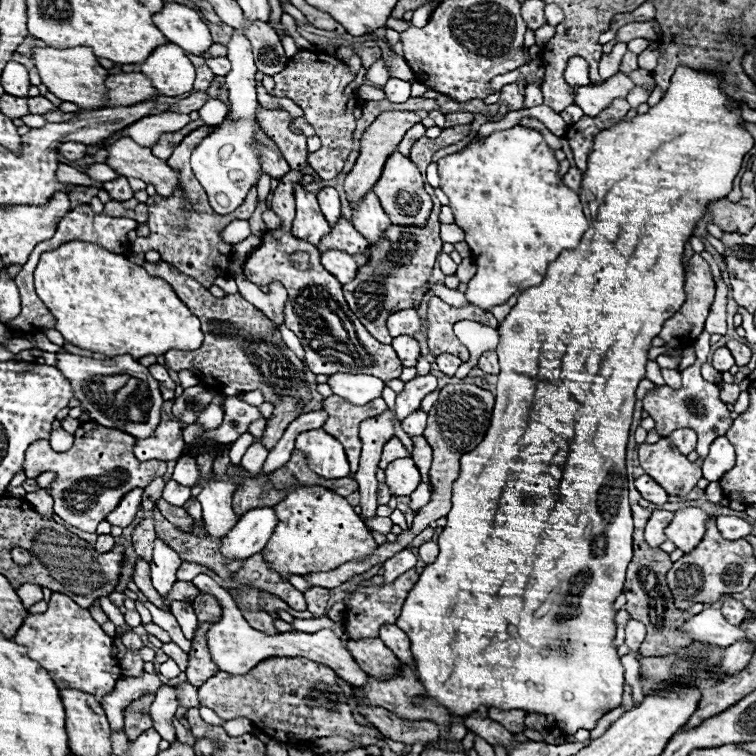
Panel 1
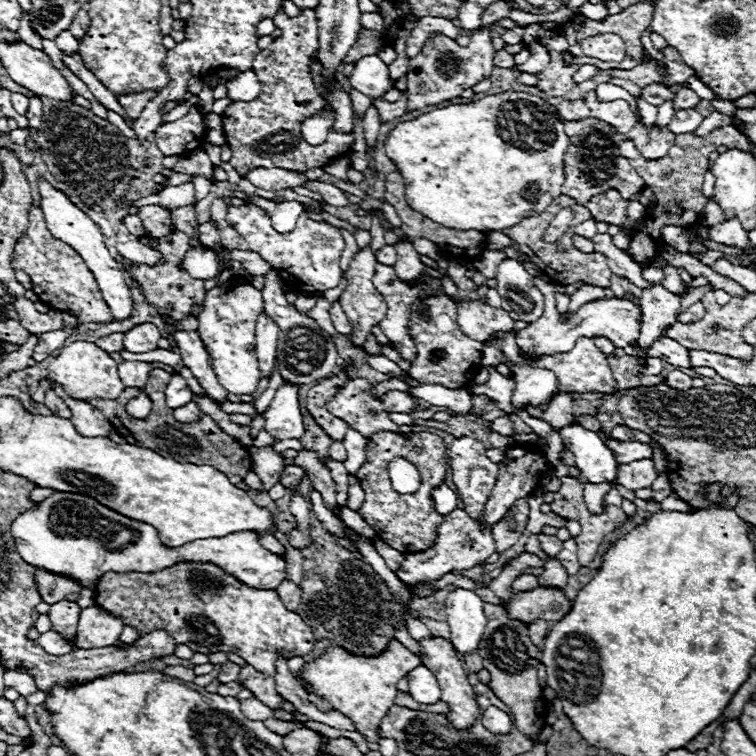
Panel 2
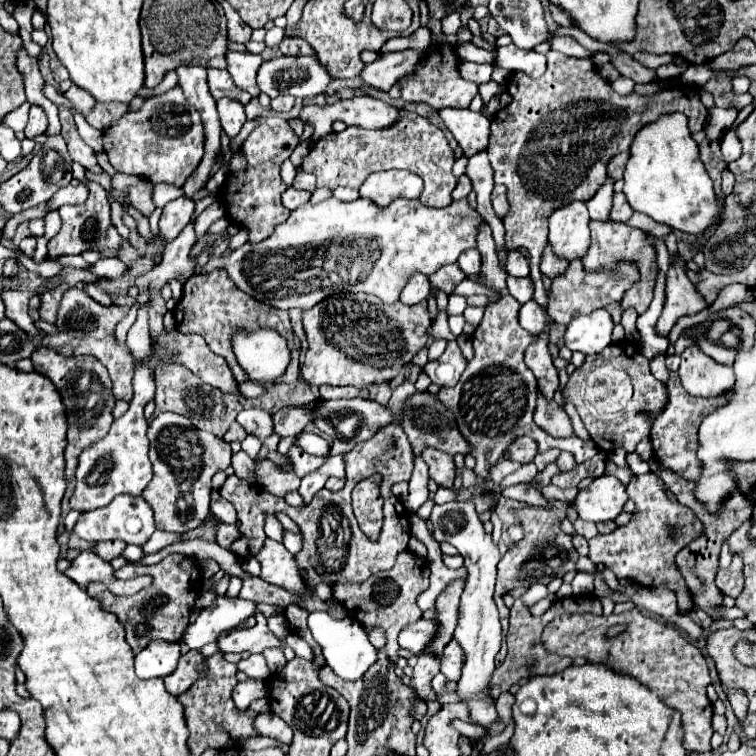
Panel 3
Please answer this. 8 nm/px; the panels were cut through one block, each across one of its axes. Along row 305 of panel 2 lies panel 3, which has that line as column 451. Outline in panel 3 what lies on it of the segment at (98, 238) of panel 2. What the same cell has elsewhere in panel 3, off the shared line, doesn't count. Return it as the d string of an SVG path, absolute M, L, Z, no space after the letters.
M442 108L438 110L438 116L458 140L466 156L472 156L488 146L490 120L484 114L472 112L468 108Z

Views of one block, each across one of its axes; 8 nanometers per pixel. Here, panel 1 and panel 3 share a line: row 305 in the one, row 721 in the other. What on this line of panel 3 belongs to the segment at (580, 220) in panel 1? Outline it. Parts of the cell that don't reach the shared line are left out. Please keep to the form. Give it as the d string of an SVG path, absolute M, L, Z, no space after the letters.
M446 502L436 504L430 514L432 536L438 542L450 542L464 558L464 566L468 568L468 580L460 598L458 624L454 630L454 640L462 646L466 662L462 668L462 678L458 680L458 698L468 706L470 720L482 728L490 728L498 722L496 700L490 696L490 680L494 672L494 656L500 650L502 628L498 620L498 610L494 602L494 580L496 580L496 564L500 562L498 546L492 542L492 536L484 532L484 526L474 510L472 502Z

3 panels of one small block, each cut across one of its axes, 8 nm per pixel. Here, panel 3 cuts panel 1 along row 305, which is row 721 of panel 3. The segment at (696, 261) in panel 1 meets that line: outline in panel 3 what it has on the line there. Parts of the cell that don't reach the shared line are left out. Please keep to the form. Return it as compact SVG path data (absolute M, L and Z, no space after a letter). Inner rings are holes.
M638 608L622 614L612 614L612 616L594 616L594 614L562 614L554 618L542 632L542 644L548 652L554 652L558 656L582 656L588 662L600 662L610 668L614 668L620 674L630 674L642 684L646 684L656 696L660 696L670 708L682 712L682 722L684 722L684 748L688 752L708 752L710 750L710 738L714 734L712 730L712 702L706 696L706 686L712 682L708 664L704 654L692 646L688 640L680 636L680 632L672 626L666 626L650 616L644 616ZM624 624L626 630L614 638L608 638L606 632L612 626Z

